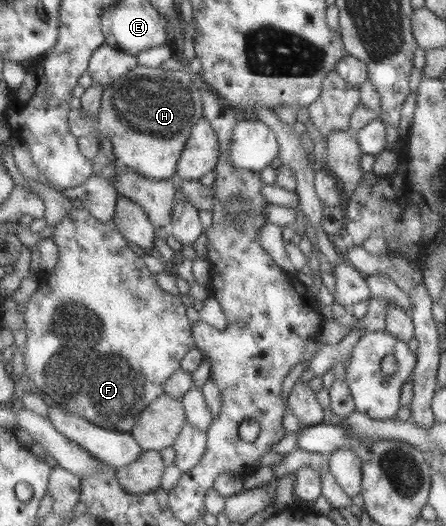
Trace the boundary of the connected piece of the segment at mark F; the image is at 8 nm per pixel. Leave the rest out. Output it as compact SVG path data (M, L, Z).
M87 207L82 209L74 208L58 224L53 238L60 244L61 261L59 261L55 271L42 273L41 288L33 295L27 304L27 334L29 339L25 350L26 369L29 381L34 389L44 391L46 394L69 412L81 415L103 428L120 430L121 432L132 432L134 426L138 424L138 416L143 411L150 408L156 401L166 393L166 384L177 370L181 370L185 357L195 346L195 336L189 312L187 308L191 301L181 294L175 295L161 288L157 282L155 274L149 270L147 262L143 256L139 256L127 240L118 223L101 222Z

